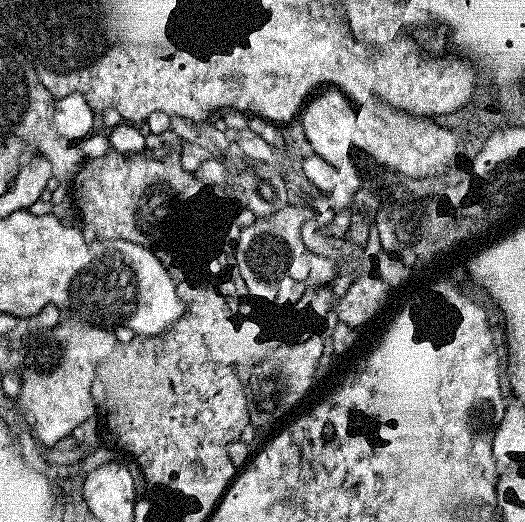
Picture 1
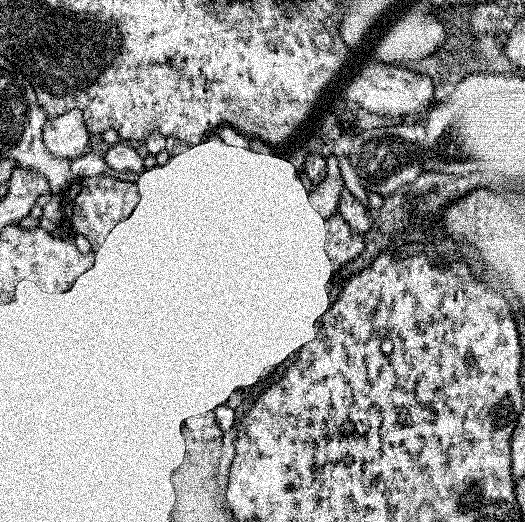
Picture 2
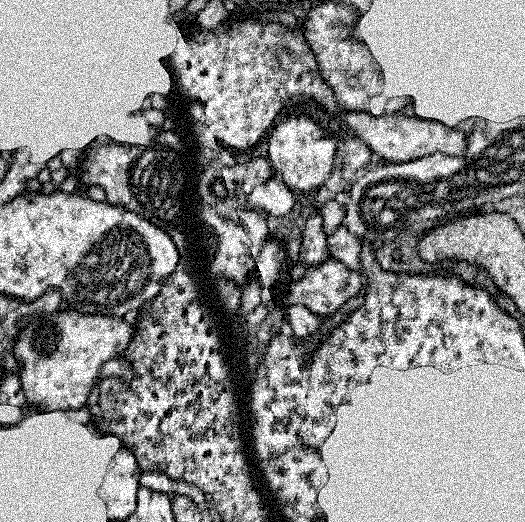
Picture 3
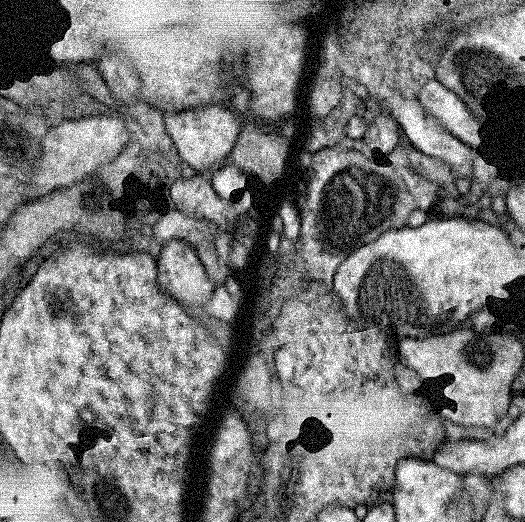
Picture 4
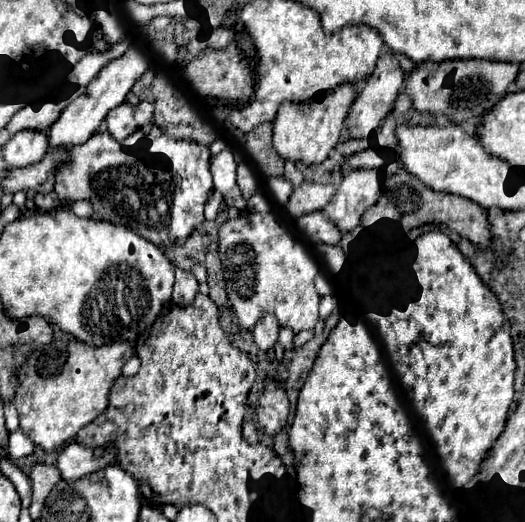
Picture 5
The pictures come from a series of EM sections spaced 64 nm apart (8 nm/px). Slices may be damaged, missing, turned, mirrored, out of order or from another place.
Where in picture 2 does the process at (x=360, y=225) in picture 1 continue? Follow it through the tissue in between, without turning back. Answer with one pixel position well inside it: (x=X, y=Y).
(x=315, y=167)

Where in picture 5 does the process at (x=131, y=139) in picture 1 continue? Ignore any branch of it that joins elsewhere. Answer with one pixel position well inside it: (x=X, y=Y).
(x=120, y=124)

